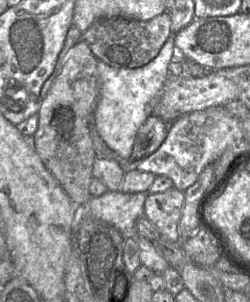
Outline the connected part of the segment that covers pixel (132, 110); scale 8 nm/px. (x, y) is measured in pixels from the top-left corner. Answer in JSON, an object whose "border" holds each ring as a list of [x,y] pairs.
{"border":[[[171,33],[158,55],[140,68],[114,68],[97,61],[100,97],[94,111],[94,127],[107,146],[124,159],[130,157],[136,134],[145,120],[152,115],[157,93],[169,76],[171,62],[179,56],[174,43],[175,34]]]}

